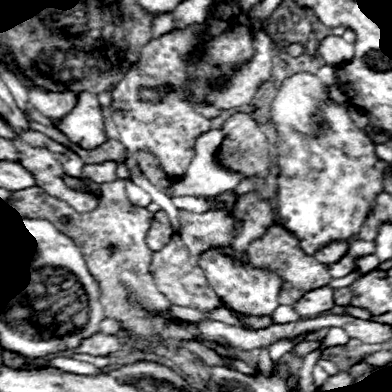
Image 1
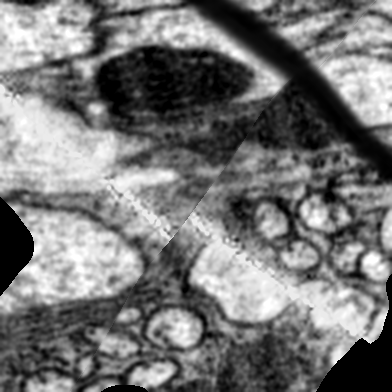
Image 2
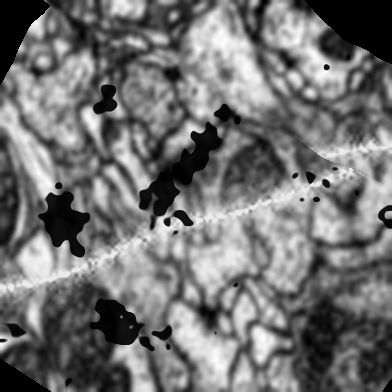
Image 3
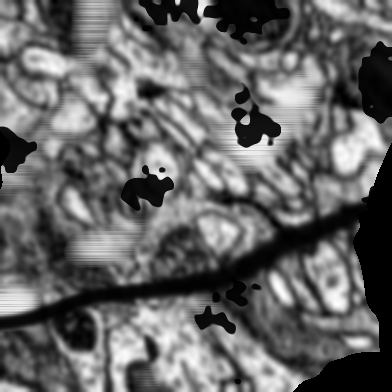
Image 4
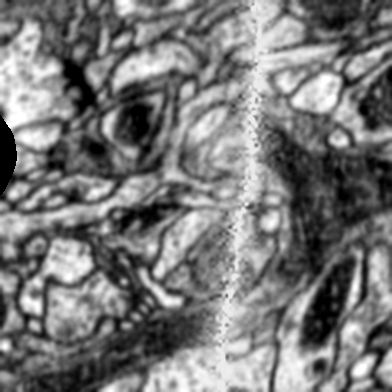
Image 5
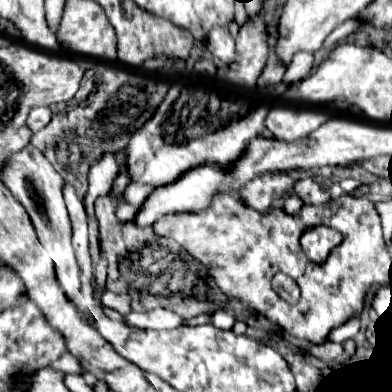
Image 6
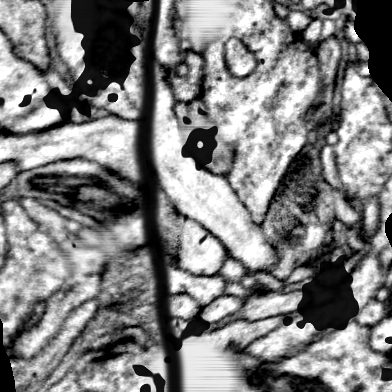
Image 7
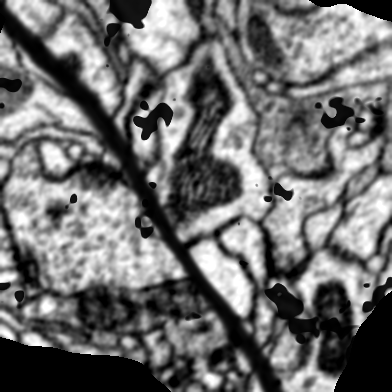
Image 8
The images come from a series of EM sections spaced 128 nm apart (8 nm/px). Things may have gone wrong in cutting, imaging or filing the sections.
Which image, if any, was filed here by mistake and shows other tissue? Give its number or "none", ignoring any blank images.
2

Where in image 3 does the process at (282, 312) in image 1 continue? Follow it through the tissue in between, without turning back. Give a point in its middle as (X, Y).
(91, 117)

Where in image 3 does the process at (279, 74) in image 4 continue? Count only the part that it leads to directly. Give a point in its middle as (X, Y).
(37, 161)

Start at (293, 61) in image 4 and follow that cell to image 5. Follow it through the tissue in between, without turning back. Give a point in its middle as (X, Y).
(121, 42)

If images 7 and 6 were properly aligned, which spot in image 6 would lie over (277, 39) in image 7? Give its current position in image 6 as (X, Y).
(341, 290)

